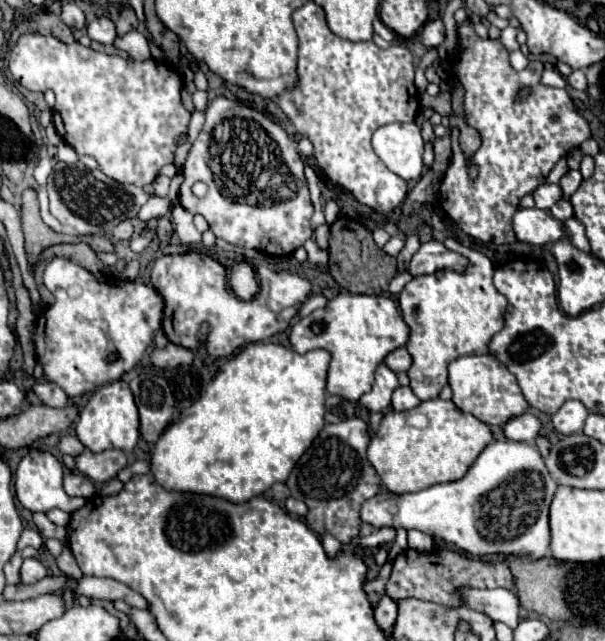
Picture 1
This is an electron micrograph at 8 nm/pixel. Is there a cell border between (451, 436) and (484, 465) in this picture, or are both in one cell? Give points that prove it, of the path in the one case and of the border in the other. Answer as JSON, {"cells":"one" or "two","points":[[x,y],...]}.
{"cells":"two","points":[[444,483],[454,482],[459,480],[459,478],[463,478],[469,471],[472,463],[477,459],[477,456],[483,451],[483,448],[496,437]]}

